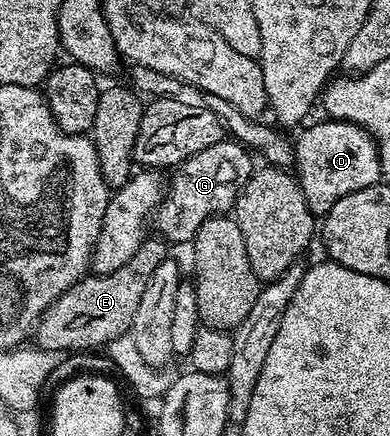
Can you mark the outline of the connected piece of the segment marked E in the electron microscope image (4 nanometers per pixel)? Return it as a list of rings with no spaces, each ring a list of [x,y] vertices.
[[[146,238],[139,246],[135,258],[131,258],[131,262],[127,262],[127,266],[119,266],[119,270],[115,270],[110,276],[89,274],[73,284],[54,304],[50,304],[49,309],[42,315],[35,328],[36,343],[49,351],[67,354],[67,352],[81,352],[84,348],[104,349],[113,340],[126,335],[132,329],[135,309],[138,308],[139,302],[143,298],[143,290],[147,290],[147,282],[151,282],[151,274],[155,274],[159,262],[167,259],[166,241],[161,238],[156,239]]]

